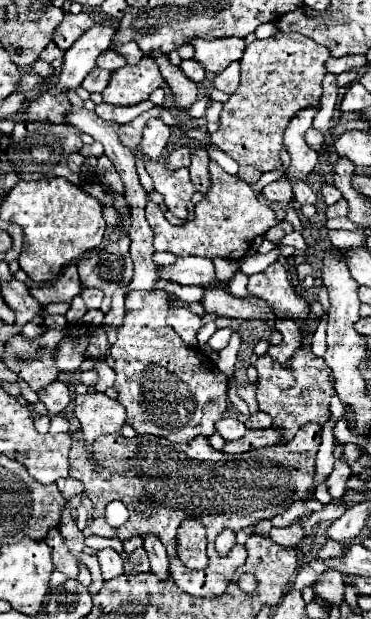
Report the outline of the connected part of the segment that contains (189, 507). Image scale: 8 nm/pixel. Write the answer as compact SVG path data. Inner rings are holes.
M321 424L301 426L299 432L295 434L295 438L289 440L287 444L275 444L275 446L243 452L239 456L231 456L231 454L213 450L209 446L207 438L203 438L203 436L197 436L185 444L139 444L139 436L123 438L119 434L107 434L107 436L99 436L99 440L95 440L95 444L93 444L93 458L97 458L101 462L101 468L93 466L87 460L81 430L71 432L71 436L73 436L73 448L69 452L69 476L83 482L85 494L93 502L93 510L95 510L93 524L87 526L83 530L83 534L85 536L107 536L107 538L119 536L121 540L127 540L131 536L143 536L147 532L153 532L161 538L161 542L167 548L169 564L171 564L171 578L175 580L175 584L181 590L189 592L191 596L217 598L231 584L235 570L241 564L245 564L247 551L245 546L236 544L227 556L221 556L215 550L215 538L225 528L239 532L241 528L253 526L259 520L273 518L273 516L285 512L295 500L307 498L309 486L313 484L313 478L315 478L315 456L317 456L319 444L321 444ZM113 500L121 500L129 510L129 520L121 528L111 528L105 522L105 506ZM185 518L197 518L201 524L205 524L207 554L209 554L207 570L189 570L175 556L175 530L179 528L181 520L185 520Z

